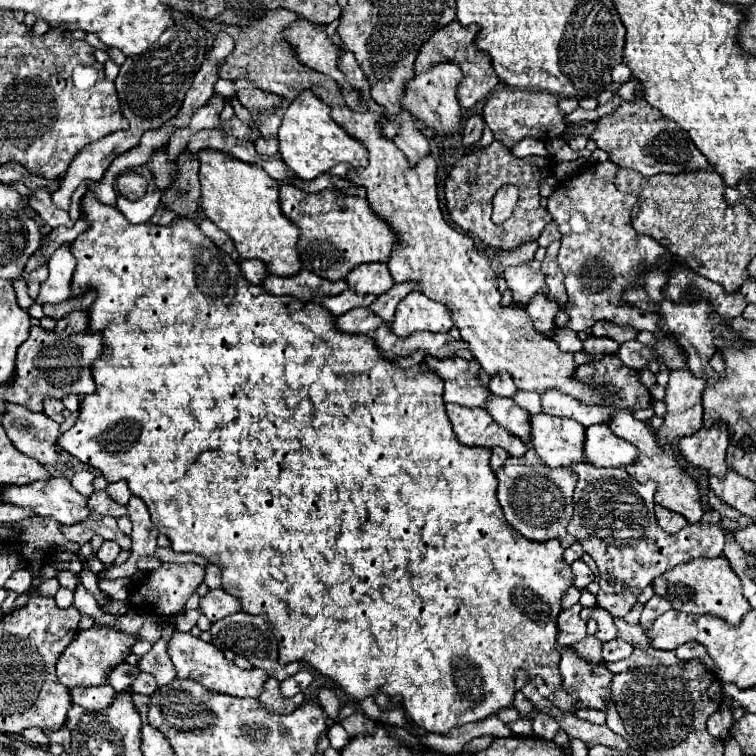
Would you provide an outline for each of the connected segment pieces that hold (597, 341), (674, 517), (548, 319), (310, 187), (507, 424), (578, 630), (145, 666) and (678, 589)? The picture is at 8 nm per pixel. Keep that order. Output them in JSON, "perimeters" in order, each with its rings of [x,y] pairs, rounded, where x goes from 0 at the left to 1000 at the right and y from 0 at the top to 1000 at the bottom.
{"perimeters":[[[[779,444],[771,455],[774,455],[771,463],[779,468],[813,468],[819,460],[816,452],[806,447],[787,447],[787,444]]],[[[866,667],[866,685],[869,685],[869,693],[882,704],[882,706],[890,706],[890,704],[898,704],[903,696],[909,696],[909,688],[890,677],[890,675],[882,675],[872,667]]],[[[705,392],[694,410],[702,418],[708,437],[724,442],[734,434],[734,418],[742,413],[742,405],[734,397],[726,397],[724,392]]],[[[423,231],[415,238],[405,239],[393,233],[388,233],[388,246],[392,246],[406,255],[419,255],[430,249],[443,249],[438,235],[431,231]]],[[[647,519],[647,534],[642,534],[642,542],[652,550],[657,561],[663,561],[668,569],[687,577],[694,587],[700,582],[700,545],[687,540],[679,526],[663,526],[652,524]]],[[[763,798],[758,804],[750,804],[742,810],[742,815],[737,820],[737,825],[739,825],[737,861],[739,864],[747,854],[755,854],[776,841],[775,824],[767,817],[770,804],[769,799]]],[[[208,847],[202,852],[202,857],[192,868],[184,870],[181,881],[192,889],[200,889],[205,894],[210,910],[216,910],[218,905],[224,905],[231,897],[231,884],[221,868],[221,849],[218,847]]],[[[959,735],[951,738],[927,738],[909,746],[901,746],[898,751],[890,751],[864,767],[864,778],[872,788],[882,791],[893,807],[906,812],[940,812],[956,817],[962,825],[980,825],[983,815],[993,807],[991,794],[983,788],[980,767],[975,767],[975,759],[964,751],[964,741]]]]}

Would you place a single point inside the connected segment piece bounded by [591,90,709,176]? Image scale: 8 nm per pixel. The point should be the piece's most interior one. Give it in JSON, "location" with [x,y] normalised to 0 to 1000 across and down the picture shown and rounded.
{"location":[843,181]}

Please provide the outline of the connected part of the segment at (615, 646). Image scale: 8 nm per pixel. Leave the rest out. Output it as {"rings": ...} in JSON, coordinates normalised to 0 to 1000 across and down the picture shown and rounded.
{"rings":[[[813,844],[813,847],[806,847],[806,849],[798,852],[798,873],[800,873],[800,876],[816,876],[816,873],[821,873],[821,870],[835,868],[837,860],[840,860],[837,852]]]}

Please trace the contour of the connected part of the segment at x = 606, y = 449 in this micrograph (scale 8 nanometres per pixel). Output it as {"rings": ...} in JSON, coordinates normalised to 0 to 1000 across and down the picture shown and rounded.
{"rings":[[[784,561],[774,569],[771,603],[784,616],[827,616],[843,606],[843,593],[813,577],[803,561]]]}

